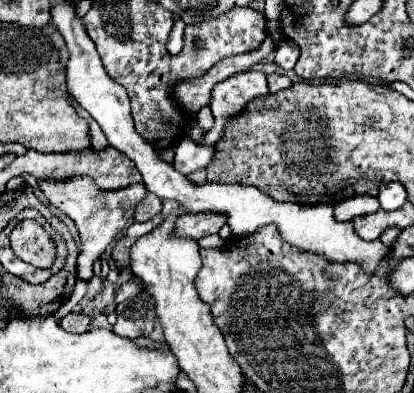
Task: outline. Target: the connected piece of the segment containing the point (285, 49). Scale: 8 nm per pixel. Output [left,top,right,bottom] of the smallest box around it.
[275,39,299,71]

